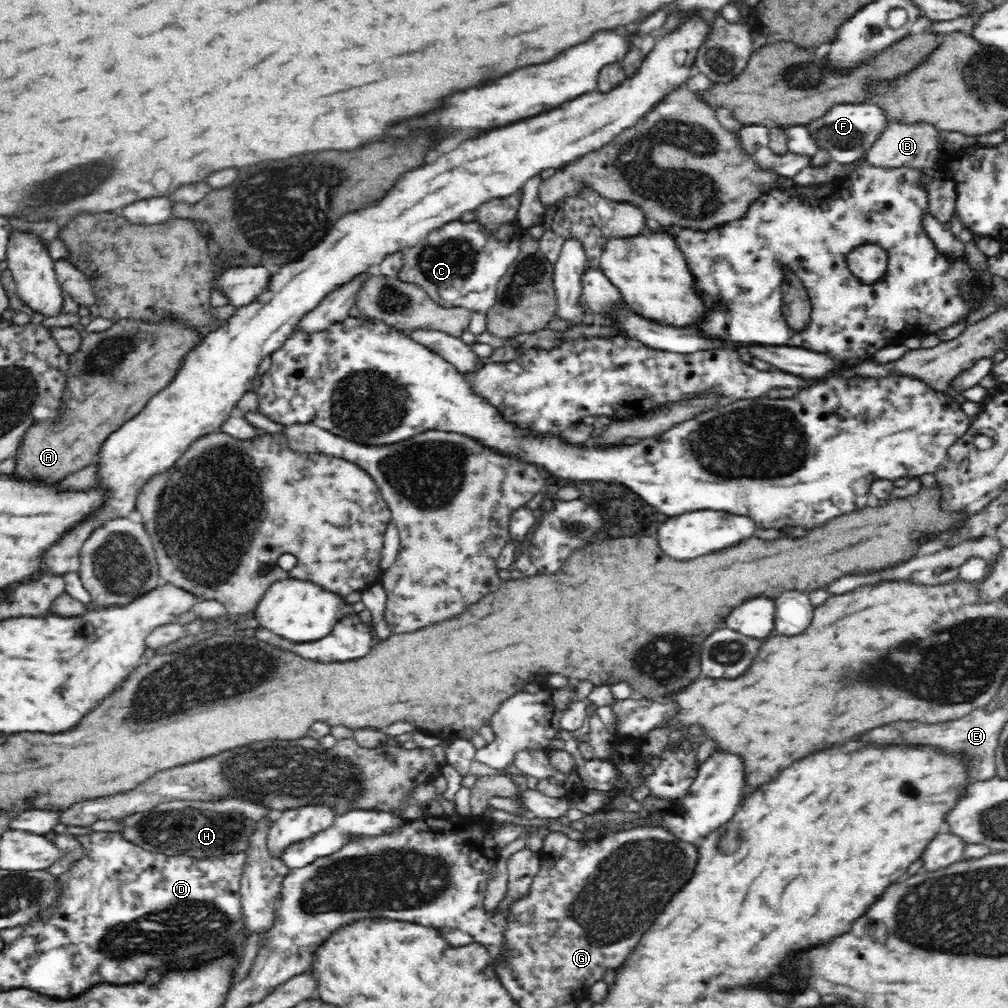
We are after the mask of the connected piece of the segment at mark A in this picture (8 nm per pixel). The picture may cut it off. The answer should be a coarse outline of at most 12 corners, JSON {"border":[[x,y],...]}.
{"border":[[115,321],[68,358],[14,478],[56,484],[170,384],[204,331]]}

